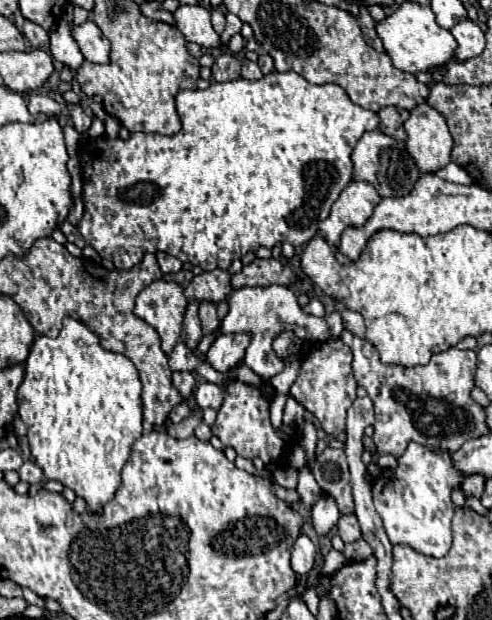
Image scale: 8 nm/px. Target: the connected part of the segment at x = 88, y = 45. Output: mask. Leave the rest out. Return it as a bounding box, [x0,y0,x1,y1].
[72,19,110,63]

